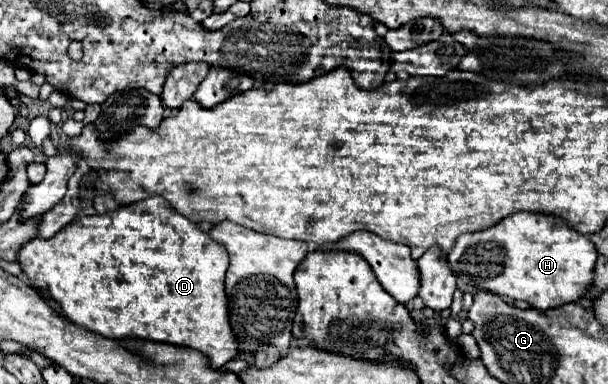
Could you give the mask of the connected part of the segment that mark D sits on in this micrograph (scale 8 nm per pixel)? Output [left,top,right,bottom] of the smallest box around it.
[17,196,239,368]

